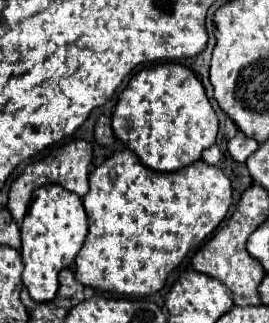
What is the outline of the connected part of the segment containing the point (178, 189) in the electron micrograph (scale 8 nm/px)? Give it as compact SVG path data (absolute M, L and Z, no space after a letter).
M124 148L106 158L90 174L90 190L82 202L88 214L90 232L76 256L76 280L84 286L126 296L150 296L164 286L166 276L182 262L182 258L190 250L196 250L226 218L232 204L232 184L218 166L210 166L202 160L178 172L154 172L146 168L132 150Z

